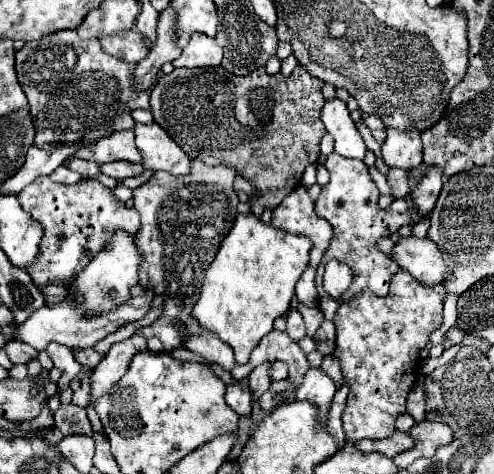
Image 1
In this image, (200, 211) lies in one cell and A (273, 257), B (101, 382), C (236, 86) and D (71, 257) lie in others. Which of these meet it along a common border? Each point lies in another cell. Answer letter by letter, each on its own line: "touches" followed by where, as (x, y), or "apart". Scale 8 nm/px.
A: touches (204, 275)
B: touches (141, 335)
C: touches (216, 165)
D: touches (139, 219)

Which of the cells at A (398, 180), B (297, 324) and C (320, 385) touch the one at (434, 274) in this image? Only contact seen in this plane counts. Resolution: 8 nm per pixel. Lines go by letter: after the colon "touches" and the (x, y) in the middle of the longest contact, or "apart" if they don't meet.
A: apart
B: apart
C: apart

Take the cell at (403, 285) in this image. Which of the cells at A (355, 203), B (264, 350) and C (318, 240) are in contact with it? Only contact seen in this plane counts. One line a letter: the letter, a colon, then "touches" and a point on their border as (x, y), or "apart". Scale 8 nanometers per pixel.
A: touches (371, 293)
B: apart
C: apart

